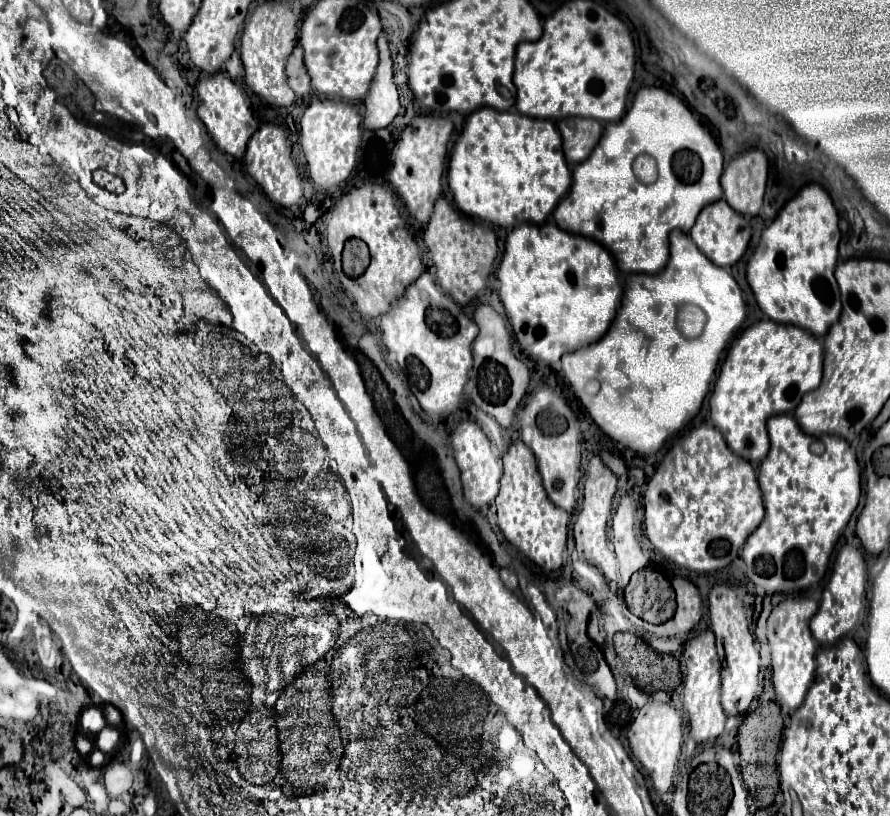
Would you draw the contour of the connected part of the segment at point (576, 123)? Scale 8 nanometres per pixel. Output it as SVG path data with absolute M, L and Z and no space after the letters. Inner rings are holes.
M562 118L558 124L564 142L564 158L570 166L586 160L602 136L602 124L592 118Z

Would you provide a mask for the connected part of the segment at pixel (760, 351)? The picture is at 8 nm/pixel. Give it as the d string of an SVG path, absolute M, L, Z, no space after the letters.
M774 320L752 324L732 342L710 396L710 418L734 454L748 460L752 466L758 466L764 460L770 448L766 420L776 414L794 414L802 396L818 388L822 378L822 356L824 348L816 336L792 324L776 324Z

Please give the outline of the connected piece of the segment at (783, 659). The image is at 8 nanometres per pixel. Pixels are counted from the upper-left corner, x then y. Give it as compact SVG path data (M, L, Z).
M786 598L782 600L768 618L768 642L772 648L772 684L776 690L776 702L794 712L802 702L812 684L816 670L816 640L808 628L808 620L816 614L818 604L810 598Z

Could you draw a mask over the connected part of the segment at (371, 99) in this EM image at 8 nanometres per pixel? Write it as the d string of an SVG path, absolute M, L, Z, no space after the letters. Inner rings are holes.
M386 34L378 38L378 50L380 50L380 64L364 100L364 108L366 108L364 128L366 130L386 128L400 112L400 100L398 100L396 84L394 84L392 58L390 58Z

